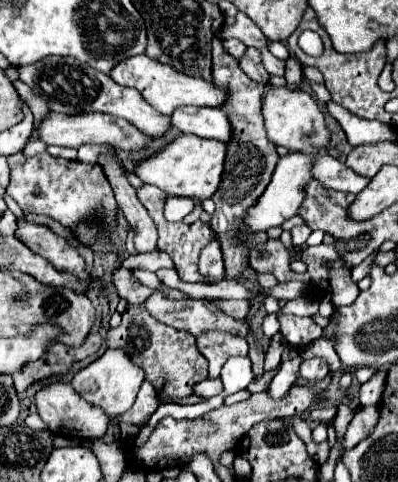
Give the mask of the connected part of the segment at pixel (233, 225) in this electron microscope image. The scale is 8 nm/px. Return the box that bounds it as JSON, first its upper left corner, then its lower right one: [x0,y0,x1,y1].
[211,37,277,281]

